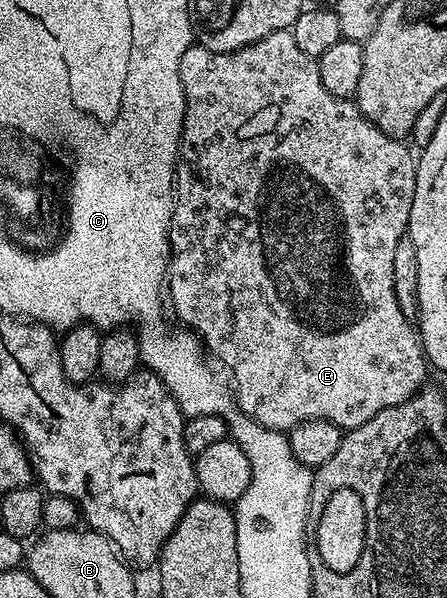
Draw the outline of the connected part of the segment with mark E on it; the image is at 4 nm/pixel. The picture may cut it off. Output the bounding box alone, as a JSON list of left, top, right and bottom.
[166,30,430,430]

